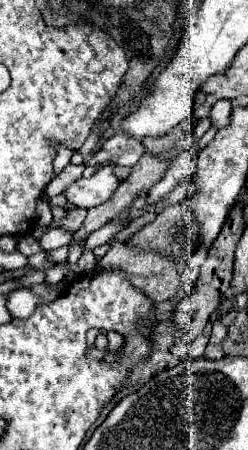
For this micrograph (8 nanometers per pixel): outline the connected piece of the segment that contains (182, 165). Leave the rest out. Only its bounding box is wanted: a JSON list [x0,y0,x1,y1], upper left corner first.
[147,152,195,206]

